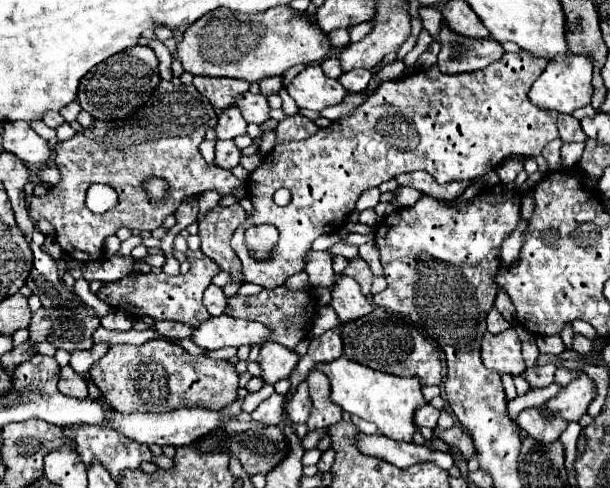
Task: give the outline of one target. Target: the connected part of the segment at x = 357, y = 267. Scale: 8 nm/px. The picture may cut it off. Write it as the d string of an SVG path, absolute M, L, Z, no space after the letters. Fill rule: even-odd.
M357 255L355 259L349 259L349 265L345 267L345 271L341 275L349 275L353 277L359 287L361 287L361 293L363 295L369 295L371 293L371 285L373 285L373 273L369 269L369 265Z

